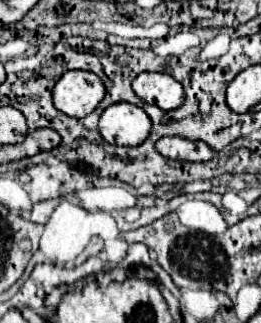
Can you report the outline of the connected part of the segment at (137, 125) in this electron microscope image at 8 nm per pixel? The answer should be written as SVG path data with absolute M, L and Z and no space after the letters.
M115 103L103 111L99 119L99 131L107 143L137 147L149 137L151 119L137 105Z

